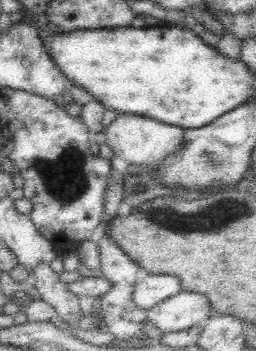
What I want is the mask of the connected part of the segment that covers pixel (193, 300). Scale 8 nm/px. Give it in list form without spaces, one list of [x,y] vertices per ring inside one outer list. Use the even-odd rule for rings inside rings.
[[[182,289],[173,297],[145,308],[144,317],[163,333],[172,333],[203,325],[212,317],[211,309],[211,300],[205,294]]]

